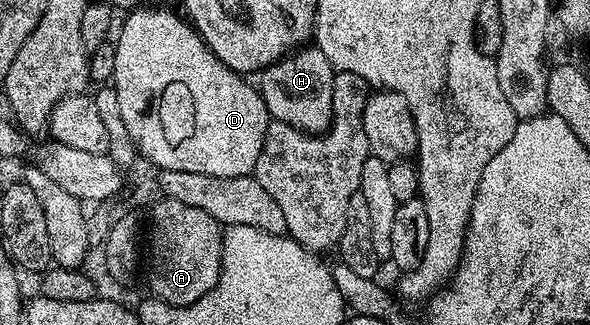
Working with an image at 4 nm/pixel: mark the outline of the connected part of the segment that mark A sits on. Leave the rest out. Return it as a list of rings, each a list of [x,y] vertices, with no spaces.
[[[160,198],[151,205],[152,225],[146,228],[146,268],[148,264],[148,284],[152,287],[151,295],[157,300],[165,300],[170,306],[178,306],[185,308],[194,302],[198,302],[198,298],[202,298],[213,288],[220,277],[220,267],[222,266],[222,242],[224,241],[224,228],[214,218],[210,218],[210,214],[206,214],[206,210],[202,210],[198,206],[186,206],[183,202]]]

